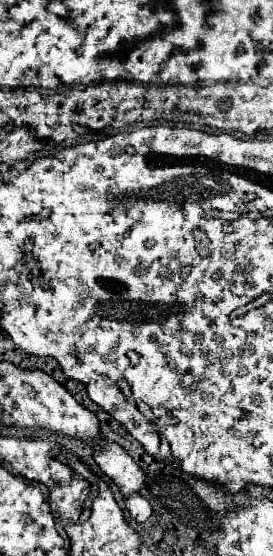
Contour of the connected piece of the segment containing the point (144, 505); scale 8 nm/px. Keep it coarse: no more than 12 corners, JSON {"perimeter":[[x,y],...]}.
{"perimeter":[[140,493],[126,497],[136,523],[152,515],[150,503]]}

